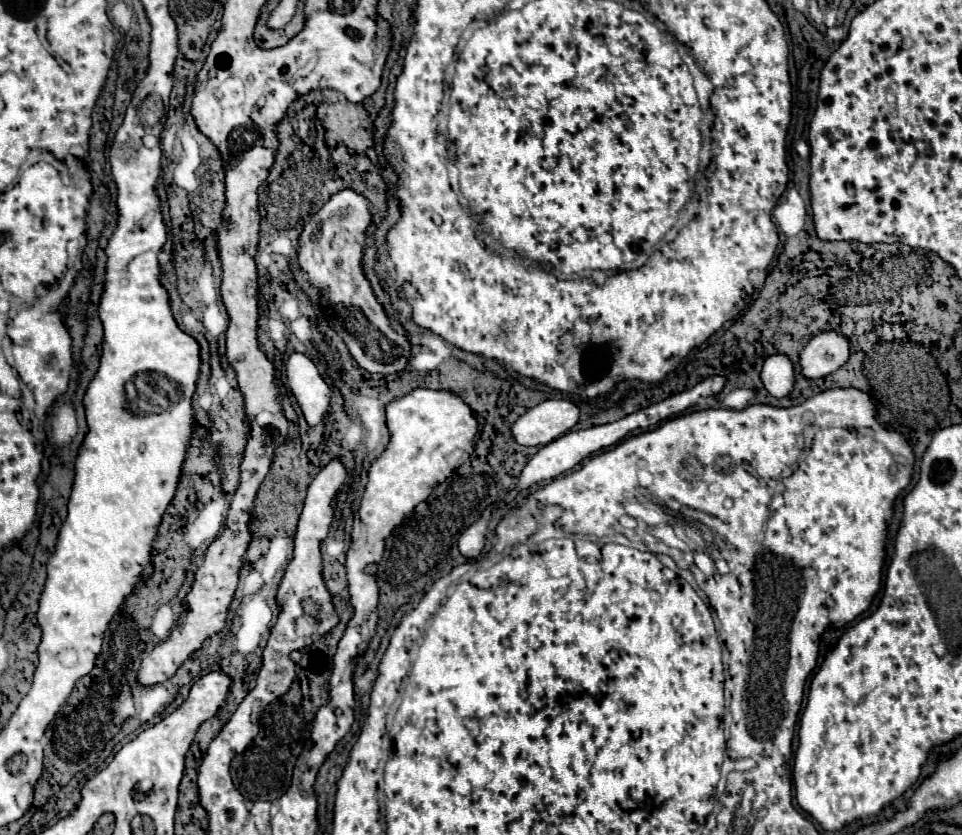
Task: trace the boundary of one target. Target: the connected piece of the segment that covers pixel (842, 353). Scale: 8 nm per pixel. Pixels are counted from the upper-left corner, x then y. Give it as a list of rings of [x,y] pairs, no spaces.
[[[836,330],[816,334],[800,354],[802,374],[806,378],[824,378],[842,368],[850,358],[850,342]]]

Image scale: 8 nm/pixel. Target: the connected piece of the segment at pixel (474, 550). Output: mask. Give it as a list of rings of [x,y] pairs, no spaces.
[[[488,507],[484,512],[480,520],[476,524],[472,524],[470,528],[466,528],[460,538],[458,538],[458,548],[460,548],[460,554],[466,556],[468,560],[476,560],[480,558],[484,546],[486,546],[486,528],[491,518],[491,509]]]

